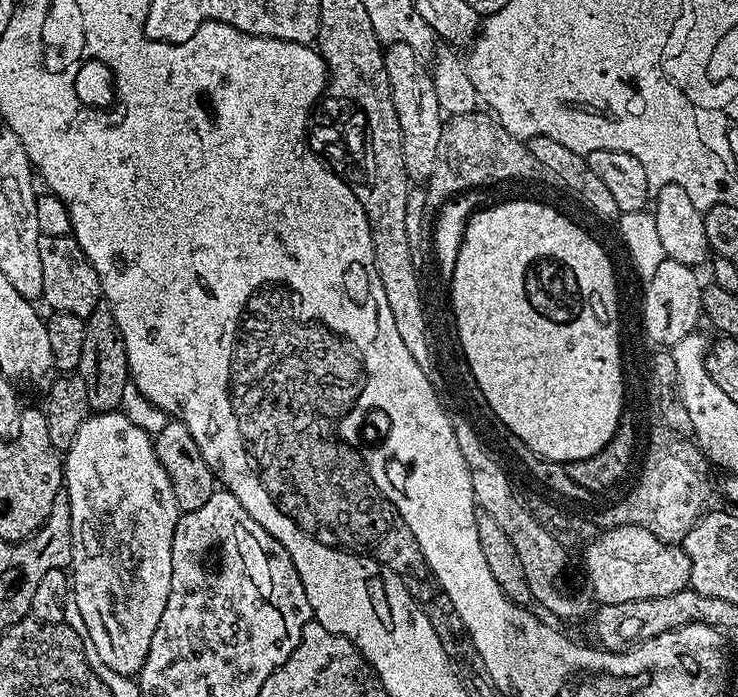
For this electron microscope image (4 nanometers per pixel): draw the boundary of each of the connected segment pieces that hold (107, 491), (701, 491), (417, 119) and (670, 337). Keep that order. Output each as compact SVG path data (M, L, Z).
M117 410L115 412L98 412L89 415L86 422L82 422L82 426L78 430L78 434L74 438L74 442L66 450L66 455L63 457L64 462L64 487L63 491L68 494L68 501L70 502L70 534L72 535L72 563L70 565L70 579L72 581L71 595L76 601L78 610L82 614L82 622L86 622L86 630L88 631L86 640L90 645L91 651L96 651L95 659L101 660L103 667L110 671L116 671L121 678L128 678L128 676L135 677L142 670L142 666L146 662L146 654L150 654L150 641L154 638L154 630L158 630L158 622L162 622L162 610L166 610L166 598L170 598L170 574L172 573L172 567L170 566L170 550L172 549L172 538L174 536L174 530L176 529L176 523L180 521L182 515L178 502L174 502L174 490L170 486L170 478L166 474L166 470L158 462L158 454L154 450L152 445L153 437L146 434L146 430L138 430L138 426L134 426L134 422L130 422L130 418L126 418L123 412Z
M660 428L652 436L651 452L645 464L643 480L631 495L623 493L620 504L600 510L591 520L600 530L633 524L650 530L654 538L669 546L679 545L696 521L709 511L708 499L712 496L712 480L708 477L709 461L696 445L695 439L682 434L671 434L668 428Z
M392 42L384 48L384 65L386 78L390 78L390 94L394 98L394 114L398 114L398 126L402 130L402 162L409 181L427 182L434 170L438 158L438 142L442 138L442 126L445 117L438 104L437 91L434 90L432 74L427 63L420 64L421 53L414 51L403 42Z
M666 259L644 287L644 332L656 346L674 346L682 338L697 331L701 323L700 294L702 284L696 281L696 272L690 265Z

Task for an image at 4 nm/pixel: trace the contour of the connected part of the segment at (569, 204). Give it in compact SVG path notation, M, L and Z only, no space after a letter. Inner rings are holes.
M507 180L506 182L498 182L488 184L486 187L471 188L468 191L460 192L454 199L450 199L437 209L436 222L430 232L432 238L432 257L435 268L438 268L439 276L444 282L451 281L454 272L454 263L458 258L458 251L461 249L462 238L465 236L466 226L473 213L488 208L491 205L503 204L507 200L530 200L538 201L540 204L556 207L564 216L570 218L570 222L574 222L582 230L592 234L597 238L604 237L607 225L605 221L600 220L592 211L585 208L579 201L573 199L572 196L563 192L563 189L555 183L539 180L517 181Z

